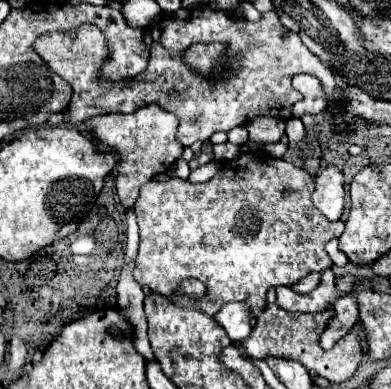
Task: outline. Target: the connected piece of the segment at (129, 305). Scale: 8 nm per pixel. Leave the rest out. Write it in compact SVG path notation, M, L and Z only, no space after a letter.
M134 262L122 268L120 282L118 282L118 294L116 294L118 308L124 310L124 318L132 324L134 348L146 360L156 361L152 350L150 350L150 344L148 344L148 326L146 326L146 314L144 314L144 292L140 288L140 284L134 280L132 270L134 270Z

